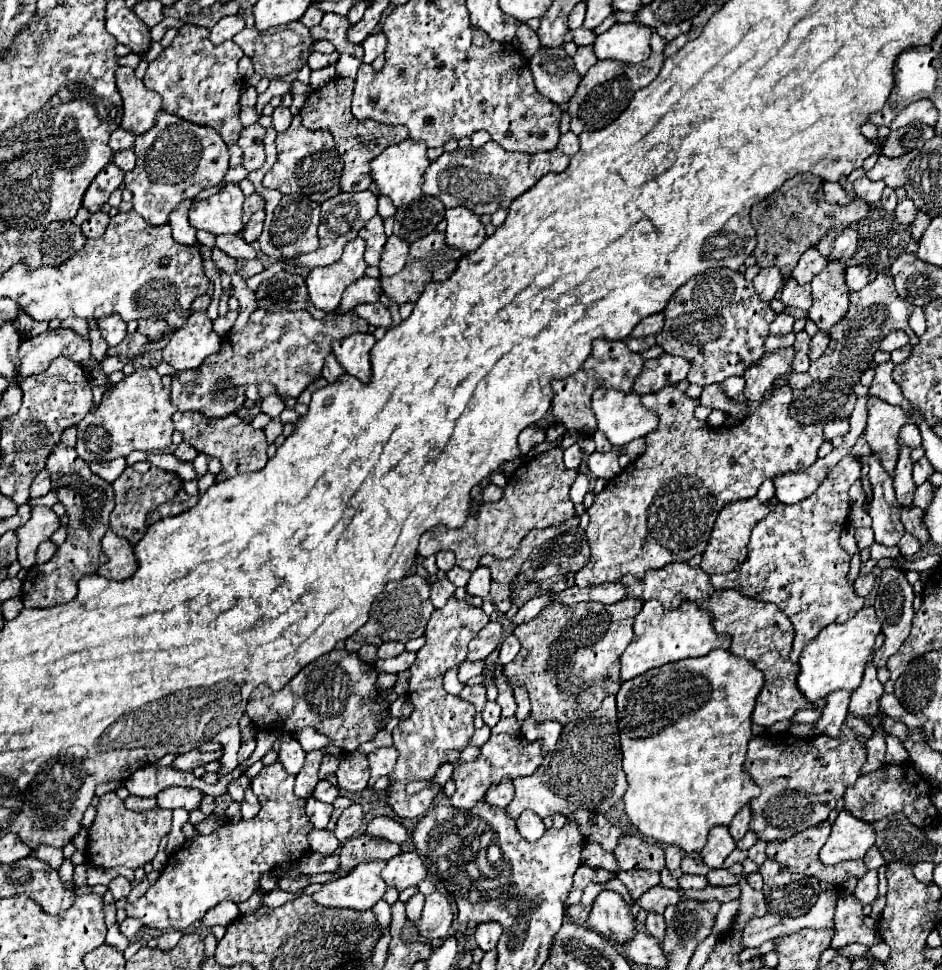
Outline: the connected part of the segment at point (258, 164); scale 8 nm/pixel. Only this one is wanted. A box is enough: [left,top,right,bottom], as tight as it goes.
[238,124,266,172]

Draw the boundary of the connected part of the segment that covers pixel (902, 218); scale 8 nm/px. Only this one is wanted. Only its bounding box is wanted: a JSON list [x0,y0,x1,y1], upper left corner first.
[896,188,918,226]

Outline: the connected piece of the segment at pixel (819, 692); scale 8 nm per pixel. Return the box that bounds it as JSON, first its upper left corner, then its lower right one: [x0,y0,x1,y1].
[798,606,882,702]

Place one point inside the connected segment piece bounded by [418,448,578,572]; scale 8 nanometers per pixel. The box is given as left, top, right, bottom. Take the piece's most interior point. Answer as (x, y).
(529, 502)

